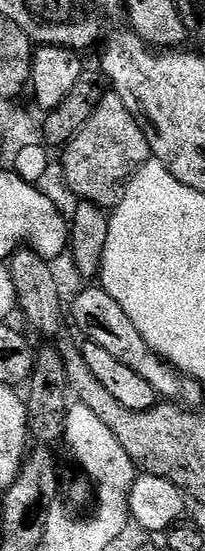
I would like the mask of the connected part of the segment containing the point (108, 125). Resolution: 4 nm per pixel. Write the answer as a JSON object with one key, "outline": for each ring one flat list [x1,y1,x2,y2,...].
{"outline":[[107,92,95,108,91,120,83,124,76,138,66,142,60,155,65,169,66,182,71,192,82,202,90,202,102,208,112,208,121,200,123,187,133,173,150,161,149,145,143,128,131,116,127,104,118,94]]}

